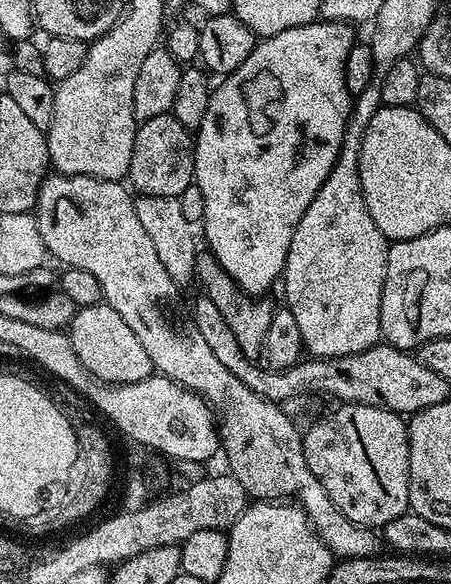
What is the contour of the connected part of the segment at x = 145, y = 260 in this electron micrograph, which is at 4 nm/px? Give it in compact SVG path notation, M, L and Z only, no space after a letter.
M58 172L45 177L34 210L45 250L51 256L53 253L61 261L61 266L90 271L90 275L98 279L98 284L102 286L103 304L114 307L114 311L118 311L118 315L122 315L122 320L130 326L130 331L138 335L146 355L150 355L153 370L159 376L169 377L170 380L184 385L191 393L200 394L208 402L208 408L217 414L225 413L225 417L220 417L218 421L222 457L224 453L225 459L228 460L227 472L231 473L234 479L238 479L238 483L242 483L249 498L256 501L291 499L304 510L313 531L320 536L322 543L326 543L333 558L377 556L377 534L375 537L372 534L375 532L367 525L359 525L346 519L346 515L342 515L342 511L334 507L334 499L326 495L326 487L318 483L314 471L310 471L306 463L301 430L296 430L295 423L280 410L283 408L277 402L268 401L262 395L250 391L250 387L246 387L242 379L238 379L223 364L218 363L217 356L210 351L209 344L202 339L202 335L195 331L183 333L168 318L168 309L164 304L174 288L173 279L166 267L162 267L162 259L158 259L158 250L138 219L133 194L127 188L124 190L124 187L119 181L107 181L97 177L68 177L65 173Z

